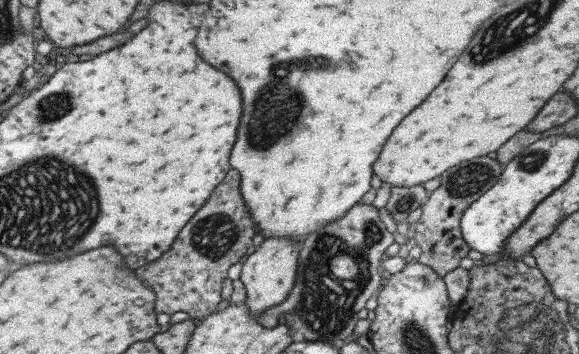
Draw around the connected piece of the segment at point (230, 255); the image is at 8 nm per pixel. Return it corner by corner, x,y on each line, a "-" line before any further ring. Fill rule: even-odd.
232,169
228,173
228,177
218,185
214,195
210,195
206,205
200,207
200,211
186,223
186,227
182,227
180,235
176,237
171,248
148,265
142,265
142,269
136,269
136,275
155,291
156,313
167,313
170,316
176,311
186,311
190,318
197,321
210,316
223,300
222,282
226,279
230,266
238,261
243,261
254,251
252,237
254,237
255,231
255,223
246,209
242,195
240,195
240,175
238,175
238,171

